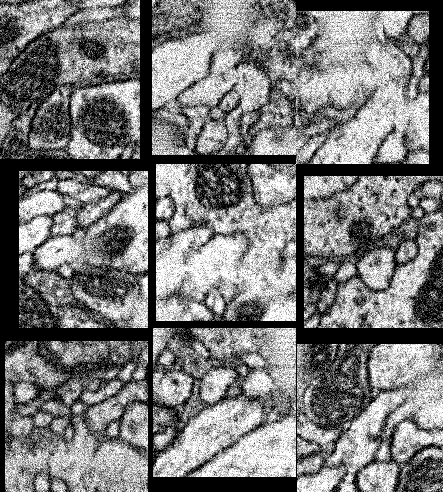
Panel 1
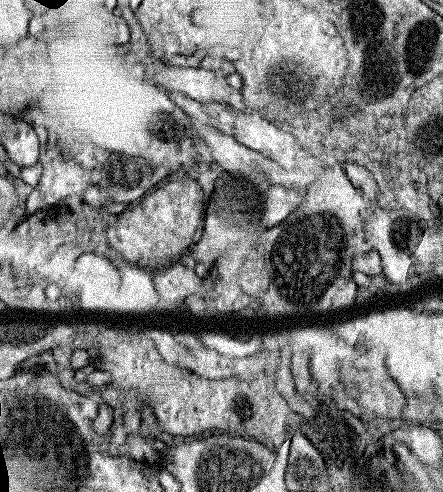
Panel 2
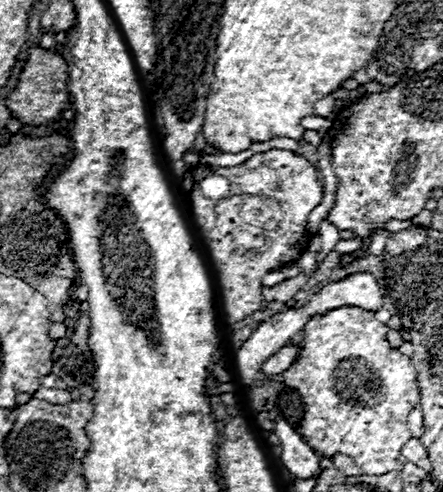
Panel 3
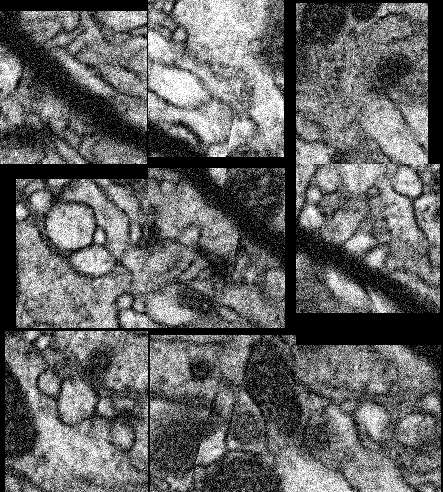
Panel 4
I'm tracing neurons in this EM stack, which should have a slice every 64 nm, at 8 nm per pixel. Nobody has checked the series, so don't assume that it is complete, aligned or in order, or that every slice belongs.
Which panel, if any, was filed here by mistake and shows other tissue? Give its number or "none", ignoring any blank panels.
3

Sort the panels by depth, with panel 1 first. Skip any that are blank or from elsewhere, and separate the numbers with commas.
1, 4, 2

